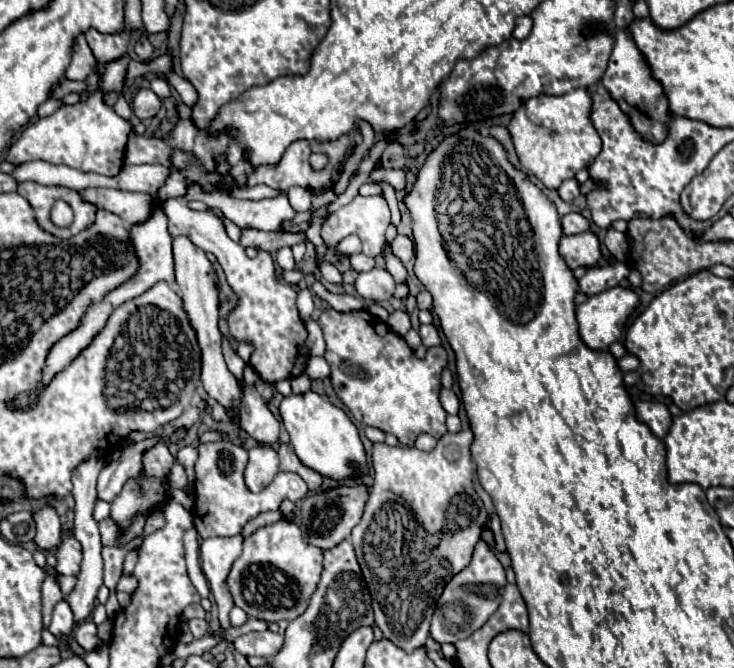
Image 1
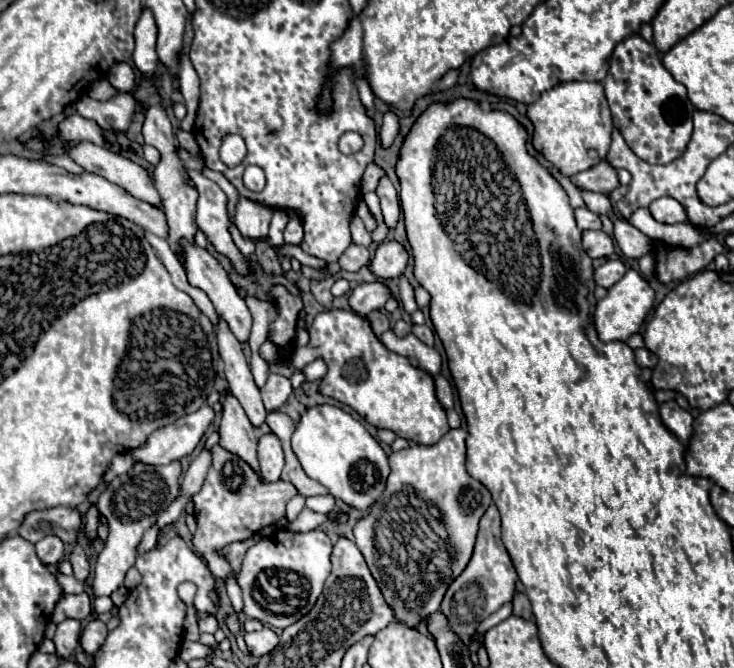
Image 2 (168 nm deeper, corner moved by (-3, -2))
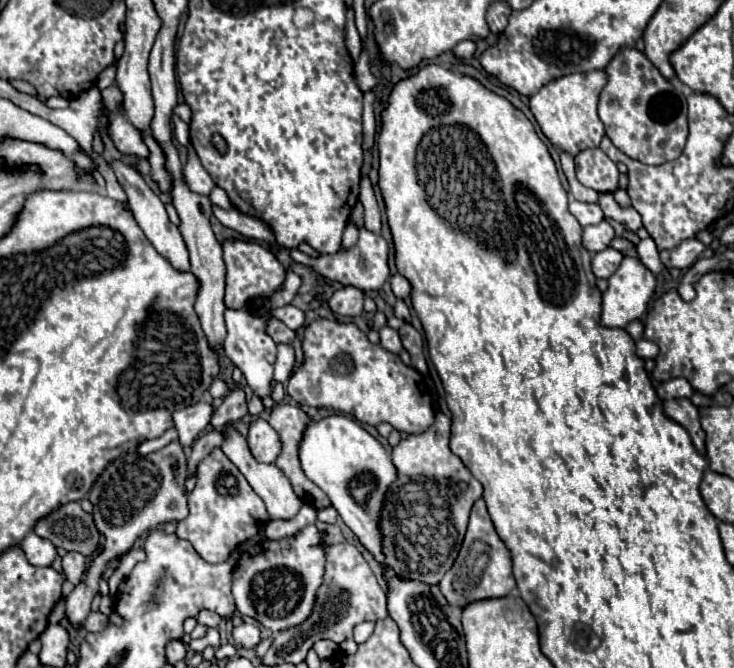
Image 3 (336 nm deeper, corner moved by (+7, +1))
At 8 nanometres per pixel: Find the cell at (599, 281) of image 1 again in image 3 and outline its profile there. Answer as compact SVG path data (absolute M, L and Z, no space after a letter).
M606 248L602 252L596 252L592 258L592 270L594 270L596 278L610 278L618 270L622 258L624 258L624 254L614 248Z

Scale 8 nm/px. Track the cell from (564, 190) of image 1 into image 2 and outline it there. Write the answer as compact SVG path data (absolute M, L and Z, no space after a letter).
M602 161L600 165L574 175L572 183L580 191L598 191L598 193L610 193L620 185L616 177L616 169L612 169L608 161Z

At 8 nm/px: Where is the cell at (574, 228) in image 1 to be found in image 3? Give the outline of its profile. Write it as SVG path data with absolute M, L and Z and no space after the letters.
M570 200L570 212L576 216L576 220L578 220L582 226L598 224L600 220L604 220L604 214L602 214L602 210L600 210L598 204L588 204L588 202Z

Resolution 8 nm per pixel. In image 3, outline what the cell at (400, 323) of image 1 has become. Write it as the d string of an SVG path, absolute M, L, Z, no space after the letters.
M384 326L380 330L380 344L382 348L386 348L388 352L394 352L394 354L400 354L402 352L402 342L400 342L400 336L396 330L392 330L390 326Z

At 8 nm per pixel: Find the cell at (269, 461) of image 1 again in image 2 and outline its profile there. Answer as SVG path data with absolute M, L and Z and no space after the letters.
M266 433L260 437L258 461L260 461L260 477L264 483L274 483L280 479L280 473L284 469L284 453L274 433Z

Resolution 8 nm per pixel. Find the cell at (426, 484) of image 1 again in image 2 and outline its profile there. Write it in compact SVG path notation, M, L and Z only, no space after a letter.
M450 429L436 445L430 445L430 447L426 447L426 445L412 445L412 447L406 447L406 449L402 449L402 451L398 451L398 453L392 453L392 455L388 457L388 461L390 461L390 475L388 475L388 479L386 479L386 489L384 489L384 493L376 499L374 507L366 513L366 517L362 517L362 519L354 525L356 545L358 545L360 553L364 555L372 577L376 579L376 583L378 583L378 587L380 587L386 605L392 609L394 619L400 621L400 623L404 623L404 625L410 627L410 629L416 629L420 623L424 623L432 613L436 613L436 611L440 609L440 601L442 601L446 589L448 589L450 583L464 571L464 567L468 565L468 561L470 561L470 557L472 557L472 549L474 549L474 541L476 541L476 533L478 533L478 523L480 523L484 511L486 511L488 505L490 505L490 493L488 493L488 489L486 489L480 481L472 479L470 473L466 471L466 437L468 437L468 433L466 433L464 429Z

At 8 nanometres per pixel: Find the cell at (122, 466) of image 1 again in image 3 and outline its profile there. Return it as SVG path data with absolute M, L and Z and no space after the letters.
M204 400L194 406L174 412L174 426L180 434L182 446L190 446L208 428L212 412L214 412L212 404L208 404Z

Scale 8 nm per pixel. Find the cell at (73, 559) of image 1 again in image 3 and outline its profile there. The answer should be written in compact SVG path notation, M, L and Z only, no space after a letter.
M68 552L64 558L62 558L62 568L64 568L64 574L66 578L72 582L72 584L80 584L82 576L86 572L86 558L78 552Z

